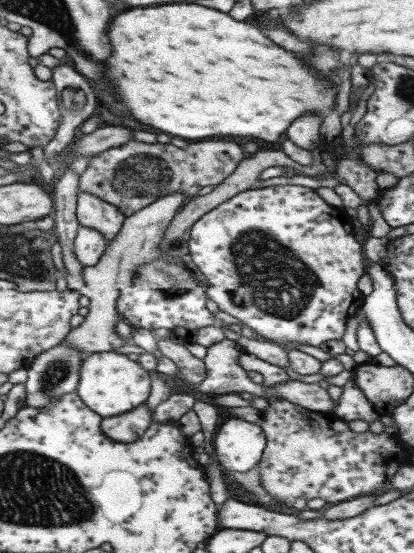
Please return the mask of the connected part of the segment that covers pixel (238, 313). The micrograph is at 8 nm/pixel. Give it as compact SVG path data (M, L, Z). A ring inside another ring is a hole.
M277 185L271 187L251 188L240 192L229 198L213 210L206 212L190 230L190 240L188 241L189 255L193 259L199 272L205 276L209 283L209 290L206 292L208 298L219 306L219 311L231 314L233 318L241 320L245 326L255 330L260 339L273 341L283 345L288 351L297 350L295 342L299 344L310 344L321 346L327 340L341 339L346 324L352 316L362 309L366 298L358 290L359 279L367 273L368 266L364 255L363 243L359 243L354 235L352 219L343 207L333 207L327 204L317 192L309 187L300 185Z

